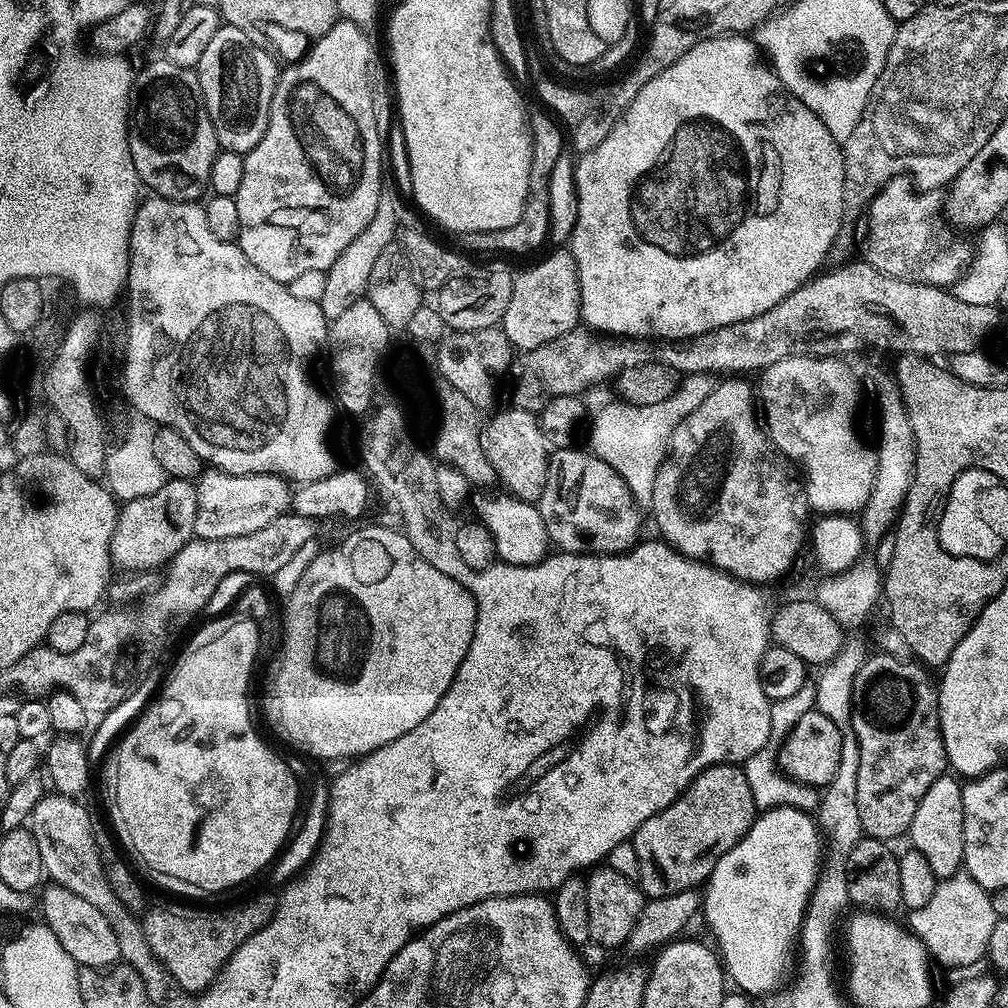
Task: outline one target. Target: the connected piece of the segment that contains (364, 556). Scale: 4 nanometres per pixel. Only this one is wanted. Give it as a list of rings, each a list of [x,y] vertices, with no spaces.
[[[360,528],[352,532],[341,544],[333,548],[325,547],[306,566],[302,578],[286,597],[284,608],[284,641],[280,644],[280,653],[272,660],[268,668],[268,677],[264,680],[264,716],[268,724],[284,740],[289,740],[300,752],[309,752],[320,760],[340,760],[343,756],[359,758],[386,746],[386,742],[394,742],[394,738],[402,738],[402,734],[410,734],[422,718],[442,702],[442,694],[450,690],[450,682],[454,682],[454,674],[458,674],[458,666],[462,666],[462,658],[466,658],[466,650],[470,650],[470,642],[474,638],[476,625],[476,600],[468,589],[463,588],[454,578],[442,574],[442,570],[434,570],[430,562],[426,562],[410,546],[403,531],[392,528]]]

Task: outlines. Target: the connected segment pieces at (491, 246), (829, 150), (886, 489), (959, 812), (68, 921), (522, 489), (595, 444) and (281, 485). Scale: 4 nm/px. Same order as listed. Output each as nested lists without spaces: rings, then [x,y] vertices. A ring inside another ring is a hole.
[[[544,110],[541,111],[533,111],[528,117],[528,133],[532,135],[532,153],[530,154],[530,186],[526,206],[522,210],[522,218],[518,218],[518,222],[514,222],[514,226],[509,227],[509,232],[504,229],[500,230],[500,236],[488,236],[488,240],[484,240],[483,232],[478,236],[472,235],[472,244],[476,244],[476,254],[509,252],[512,256],[524,256],[527,252],[542,247],[549,239],[548,228],[551,226],[550,176],[554,166],[557,165],[558,158],[565,155],[566,132],[558,123],[555,115]]]
[[[744,34],[712,36],[708,40],[698,42],[693,48],[686,50],[686,54],[682,54],[682,58],[678,58],[678,62],[666,66],[666,70],[662,70],[662,74],[658,74],[658,78],[650,78],[650,82],[646,82],[646,86],[642,86],[642,90],[638,90],[634,102],[630,102],[630,106],[620,115],[618,122],[610,130],[610,134],[606,134],[603,142],[599,146],[594,146],[594,150],[583,153],[575,161],[577,222],[570,239],[570,251],[576,259],[576,269],[580,279],[580,315],[587,327],[614,336],[642,336],[656,340],[688,340],[691,336],[706,334],[710,330],[718,330],[722,326],[730,326],[734,322],[749,320],[774,306],[778,306],[778,302],[782,302],[782,298],[794,294],[794,290],[807,284],[813,276],[825,267],[825,265],[823,266],[824,259],[827,258],[828,251],[831,250],[832,243],[835,242],[836,235],[840,232],[840,223],[844,220],[844,200],[846,201],[844,149],[841,141],[834,139],[830,130],[826,130],[826,126],[822,126],[818,114],[814,114],[814,110],[810,110],[810,106],[806,106],[798,97],[793,96],[767,63],[764,63],[765,65],[759,64],[759,55],[761,56],[761,53],[758,51],[755,39]]]
[[[878,400],[878,408],[888,408],[888,412],[878,412],[880,444],[876,448],[876,481],[874,490],[870,490],[870,498],[858,516],[860,534],[872,546],[891,533],[896,521],[900,519],[904,499],[910,490],[910,482],[916,469],[916,439],[910,426],[910,418],[904,420],[906,414],[896,416],[892,400]]]
[[[945,774],[934,778],[930,790],[922,794],[918,810],[914,810],[914,822],[906,833],[911,847],[926,857],[937,878],[952,876],[964,863],[964,811],[962,810],[962,784],[955,775]]]
[[[49,883],[39,896],[43,923],[54,932],[63,949],[80,968],[111,968],[120,960],[118,938],[114,938],[110,922],[106,922],[106,917],[94,906],[90,906],[86,898],[78,898],[74,890],[66,890],[53,883]]]
[[[509,406],[500,412],[492,421],[482,428],[484,449],[490,458],[490,466],[494,466],[497,481],[505,484],[507,491],[518,500],[528,504],[536,504],[542,498],[542,490],[546,490],[546,474],[550,445],[546,434],[540,428],[537,413],[527,412],[515,406]]]
[[[709,373],[685,376],[674,392],[662,402],[654,402],[646,406],[615,402],[616,404],[606,405],[597,416],[595,413],[591,417],[592,445],[590,445],[590,451],[592,455],[602,458],[602,462],[606,462],[611,468],[618,470],[618,474],[626,482],[629,490],[632,491],[632,497],[635,498],[637,505],[651,505],[652,495],[654,494],[654,478],[660,473],[662,462],[668,456],[668,449],[673,436],[676,434],[677,426],[690,414],[694,414],[694,410],[698,410],[698,406],[702,406],[702,402],[706,402],[706,398],[716,388],[717,383],[717,377]]]
[[[209,467],[195,481],[198,508],[194,514],[194,533],[201,540],[238,538],[238,534],[254,534],[274,518],[285,515],[292,503],[289,481],[270,474],[230,474]]]

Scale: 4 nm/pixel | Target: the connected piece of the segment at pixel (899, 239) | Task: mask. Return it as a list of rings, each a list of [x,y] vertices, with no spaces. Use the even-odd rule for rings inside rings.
[[[907,175],[896,176],[877,196],[873,196],[868,208],[868,237],[864,240],[863,259],[873,264],[882,274],[890,274],[894,278],[916,280],[919,284],[952,286],[962,274],[962,263],[952,252],[943,252],[936,245],[936,228],[928,221],[924,213],[924,204],[919,200],[917,189]]]

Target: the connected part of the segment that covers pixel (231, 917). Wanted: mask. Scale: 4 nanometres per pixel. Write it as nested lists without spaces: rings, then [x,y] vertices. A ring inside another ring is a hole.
[[[274,891],[260,892],[237,908],[191,908],[188,904],[160,904],[143,913],[146,942],[153,955],[185,993],[199,994],[216,980],[224,963],[270,918],[274,918],[278,896]]]

